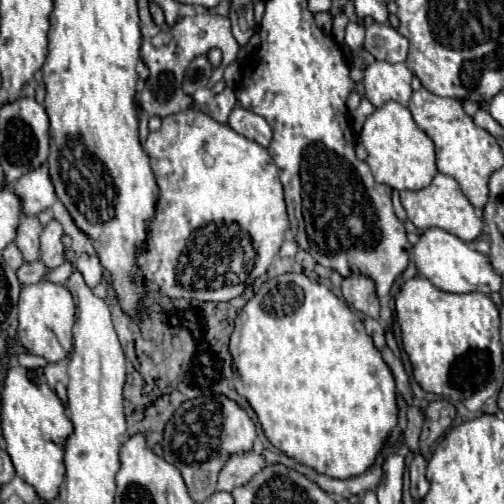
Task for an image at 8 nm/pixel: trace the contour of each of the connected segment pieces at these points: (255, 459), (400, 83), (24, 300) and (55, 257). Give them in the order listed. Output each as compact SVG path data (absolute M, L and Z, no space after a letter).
M250 451L246 455L232 455L224 469L218 475L216 491L232 491L240 485L246 485L262 467L264 467L262 455Z
M374 61L364 69L366 97L374 107L382 107L388 101L408 105L412 95L412 73L404 63Z
M38 281L22 285L18 303L18 341L32 355L40 355L46 361L62 361L72 351L72 325L74 325L74 301L66 285L52 281Z
M52 219L52 221L44 227L44 231L42 231L42 235L40 235L40 259L42 259L50 269L62 265L64 259L66 259L66 257L64 257L66 249L64 249L62 237L64 237L64 229L62 229L62 225L60 225L56 219Z

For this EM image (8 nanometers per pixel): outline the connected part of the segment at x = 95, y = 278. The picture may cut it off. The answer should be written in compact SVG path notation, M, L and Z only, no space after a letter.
M82 253L76 263L74 263L76 271L82 273L84 281L88 287L96 287L100 281L102 281L102 275L104 275L104 267L100 263L100 259L96 255L88 255L88 253Z

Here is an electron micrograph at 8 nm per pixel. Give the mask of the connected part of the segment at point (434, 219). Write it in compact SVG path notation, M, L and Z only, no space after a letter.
M436 173L428 187L418 189L418 191L400 191L400 201L408 213L408 219L422 231L426 231L430 227L438 227L438 229L444 229L444 231L456 235L458 239L462 239L466 243L478 239L482 233L484 225L482 225L480 217L476 215L476 209L464 197L456 179L450 175Z

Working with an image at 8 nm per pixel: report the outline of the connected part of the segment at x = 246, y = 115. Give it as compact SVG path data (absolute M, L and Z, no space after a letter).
M236 107L236 109L230 113L228 125L230 125L236 133L240 133L240 135L252 139L252 141L256 141L256 143L262 145L262 147L268 147L268 143L270 143L270 139L272 139L272 129L270 129L270 125L268 125L260 115L252 113L252 111L244 109L244 107Z

